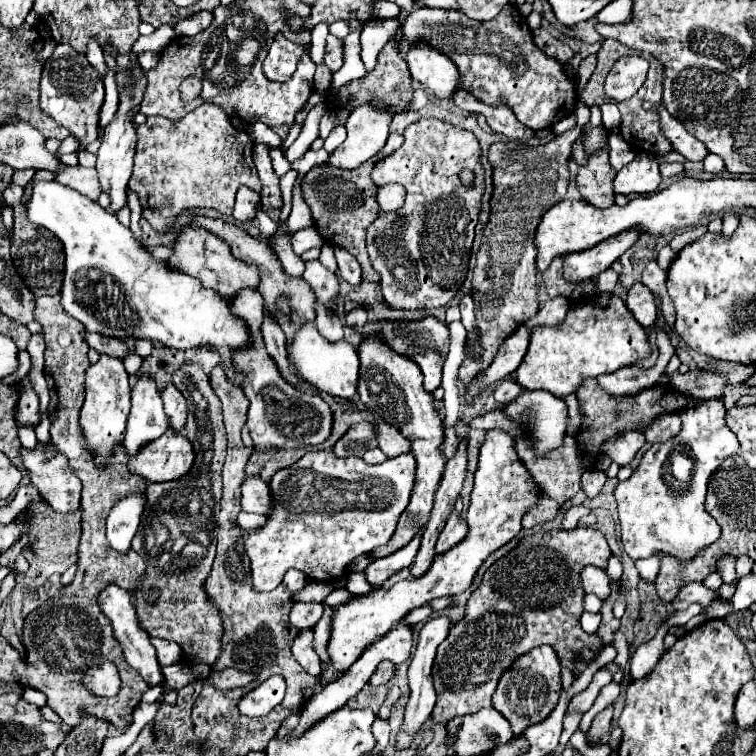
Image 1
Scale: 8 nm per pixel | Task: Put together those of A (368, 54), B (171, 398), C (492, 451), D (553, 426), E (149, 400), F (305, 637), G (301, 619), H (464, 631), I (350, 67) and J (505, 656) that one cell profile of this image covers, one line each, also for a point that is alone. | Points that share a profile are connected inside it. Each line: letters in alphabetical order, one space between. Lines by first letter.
A
B
C
D
E
F
G
H J
I

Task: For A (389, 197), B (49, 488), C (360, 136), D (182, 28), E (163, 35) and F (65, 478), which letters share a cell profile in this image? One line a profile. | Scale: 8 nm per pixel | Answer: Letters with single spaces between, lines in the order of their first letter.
A
B F
C
D
E

